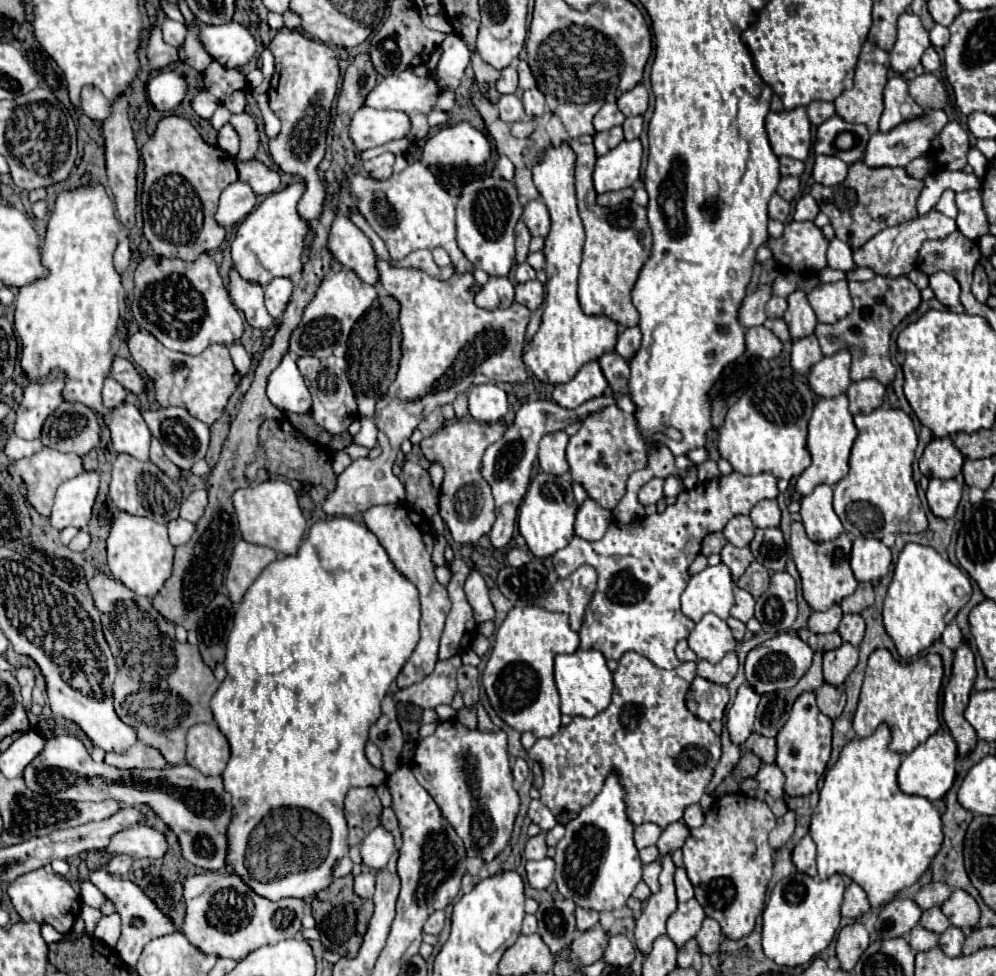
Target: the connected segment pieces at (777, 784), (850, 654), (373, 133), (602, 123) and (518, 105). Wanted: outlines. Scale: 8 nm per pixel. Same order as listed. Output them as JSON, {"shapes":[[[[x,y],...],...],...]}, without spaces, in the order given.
{"shapes":[[[[763,764],[755,778],[759,782],[759,788],[765,790],[767,794],[771,794],[773,798],[781,798],[783,796],[785,774],[781,774],[777,764]]],[[[843,642],[843,646],[839,646],[835,650],[827,650],[823,654],[825,680],[829,684],[841,686],[845,682],[845,678],[849,676],[849,672],[855,668],[857,658],[859,658],[859,650],[849,642]]],[[[361,106],[349,124],[349,138],[357,152],[381,146],[409,134],[409,116],[397,110],[375,110]]],[[[605,104],[593,118],[593,126],[597,132],[605,132],[605,130],[611,130],[613,126],[619,126],[623,124],[625,116],[621,114],[621,110],[617,108],[617,104]]],[[[507,94],[501,96],[497,102],[499,108],[499,118],[503,122],[517,122],[517,120],[525,120],[525,110],[523,110],[523,102],[519,100],[519,96],[515,94]]]]}

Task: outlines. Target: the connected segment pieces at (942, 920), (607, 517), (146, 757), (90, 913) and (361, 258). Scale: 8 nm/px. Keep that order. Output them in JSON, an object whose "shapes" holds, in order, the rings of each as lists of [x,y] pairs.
{"shapes":[[[[937,906],[925,910],[923,916],[921,916],[921,920],[919,920],[919,924],[921,924],[923,928],[935,932],[935,934],[943,934],[943,932],[951,926],[951,922],[945,918],[945,914],[943,914]]],[[[587,498],[577,512],[575,534],[585,540],[599,540],[605,534],[611,520],[613,520],[611,510],[605,510],[593,498]]],[[[137,742],[135,746],[131,746],[123,756],[117,754],[105,754],[105,762],[109,766],[117,766],[123,770],[131,770],[131,768],[165,768],[167,762],[163,762],[163,756],[159,754],[159,750],[145,746],[141,742]]],[[[81,906],[81,918],[85,920],[85,928],[87,928],[87,934],[91,936],[91,932],[93,932],[93,928],[95,928],[95,922],[99,920],[99,912],[97,910],[93,910],[91,906]]],[[[343,214],[333,218],[333,226],[329,232],[329,252],[337,262],[345,268],[355,270],[355,274],[367,282],[377,284],[377,268],[375,268],[375,252],[371,248],[369,238]]]]}

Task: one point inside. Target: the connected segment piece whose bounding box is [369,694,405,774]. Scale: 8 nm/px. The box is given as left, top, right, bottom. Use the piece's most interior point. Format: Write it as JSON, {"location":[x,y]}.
{"location":[386,734]}

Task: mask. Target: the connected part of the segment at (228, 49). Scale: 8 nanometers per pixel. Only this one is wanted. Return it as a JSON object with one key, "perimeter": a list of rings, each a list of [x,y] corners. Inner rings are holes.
{"perimeter":[[[235,20],[221,26],[199,24],[197,38],[217,62],[229,68],[245,66],[257,50],[253,34]]]}

